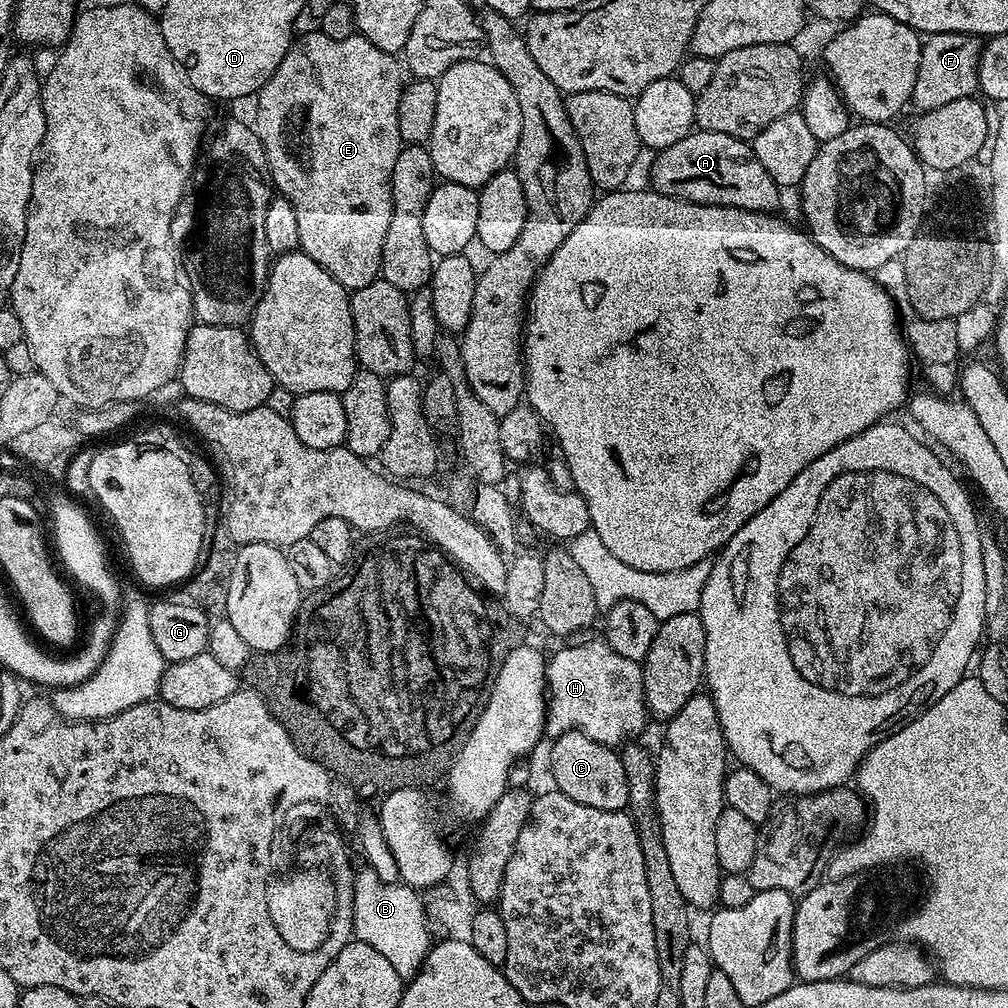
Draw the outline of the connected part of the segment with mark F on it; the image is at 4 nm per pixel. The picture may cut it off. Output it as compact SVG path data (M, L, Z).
M933 32L925 35L920 46L920 61L911 107L916 107L917 113L929 112L938 110L938 106L946 106L946 102L958 102L958 98L976 96L980 87L978 66L981 47L981 37L965 32Z

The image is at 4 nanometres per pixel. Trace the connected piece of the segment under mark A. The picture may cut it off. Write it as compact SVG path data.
M693 130L686 138L674 142L674 146L659 149L655 156L651 187L663 196L672 196L676 200L771 213L782 195L774 178L770 178L762 162L758 162L751 143L730 134Z

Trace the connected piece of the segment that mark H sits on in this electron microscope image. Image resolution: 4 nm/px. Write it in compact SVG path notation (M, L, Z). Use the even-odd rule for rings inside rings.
M603 639L588 640L585 644L572 644L569 648L560 648L546 664L546 732L549 737L555 738L567 732L581 732L586 738L594 738L594 742L602 742L608 748L619 749L625 742L631 741L644 728L644 723L650 720L650 713L644 700L644 669L639 663L630 658L622 658Z

